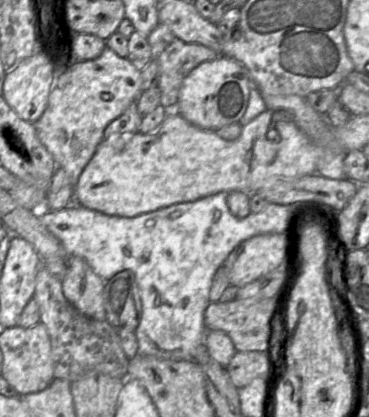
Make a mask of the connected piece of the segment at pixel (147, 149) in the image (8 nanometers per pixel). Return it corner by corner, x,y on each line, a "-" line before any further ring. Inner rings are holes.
266,109
253,120
251,120
247,125
243,126
240,136
237,139
231,141
219,137
215,130
198,127
187,121
176,111
170,111
167,117
154,132
115,133
110,135
109,138
103,139
97,146
93,157
80,174
78,183
73,193
73,204
79,204
84,208
98,211
109,216
131,218
141,214
150,213
174,204
196,201
198,199
214,195
219,192
229,193
231,191
244,191
249,194
257,193
264,186
271,186
279,179
301,177
304,175
317,173
318,161
320,157
321,149
316,146
309,139
309,137
296,126
296,124
291,120
291,114
285,110
272,111

